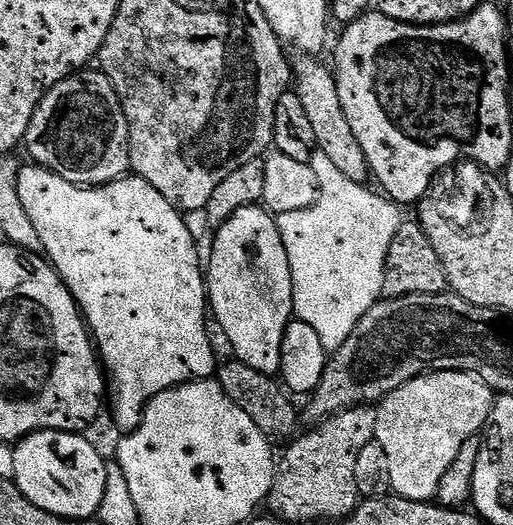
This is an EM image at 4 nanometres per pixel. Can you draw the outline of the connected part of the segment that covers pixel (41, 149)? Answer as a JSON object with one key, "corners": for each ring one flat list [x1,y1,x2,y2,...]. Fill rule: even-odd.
{"corners":[[90,70,68,76,46,93,26,130,24,151,26,147,37,166,48,168,76,187,105,187,130,171,130,126,108,77,101,70]]}

